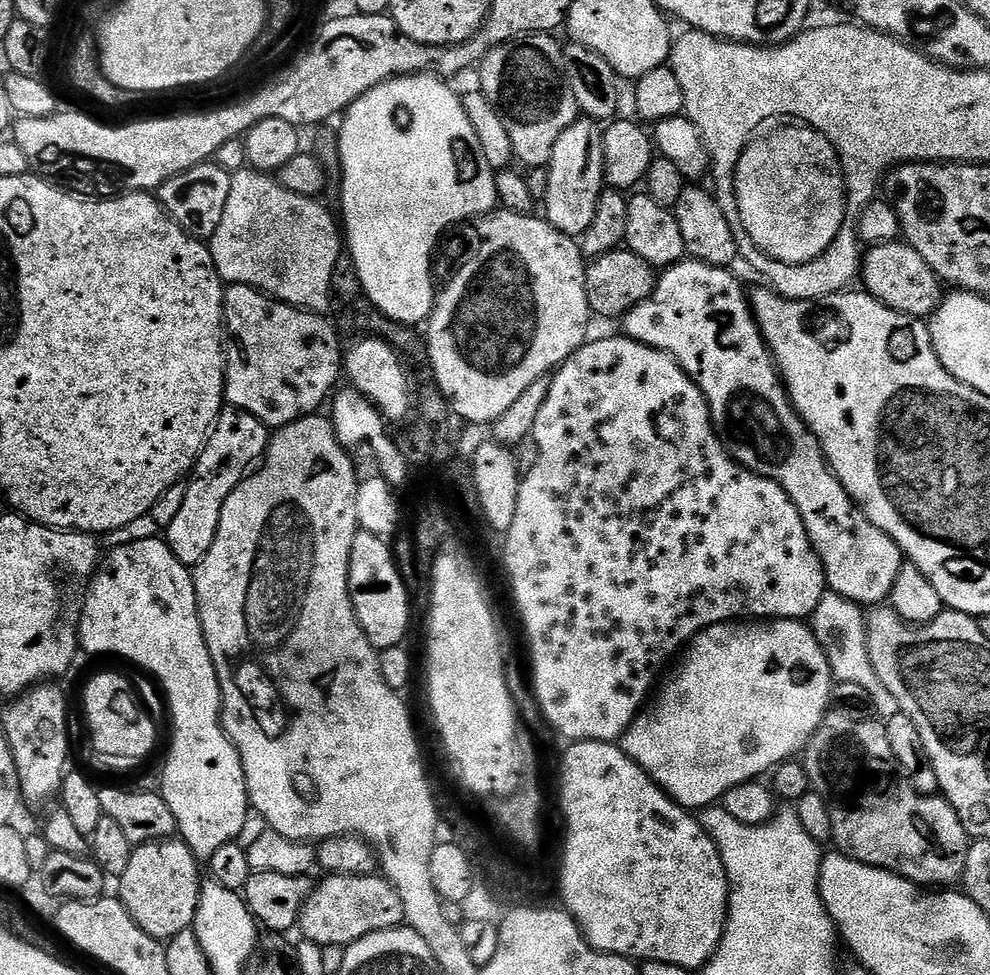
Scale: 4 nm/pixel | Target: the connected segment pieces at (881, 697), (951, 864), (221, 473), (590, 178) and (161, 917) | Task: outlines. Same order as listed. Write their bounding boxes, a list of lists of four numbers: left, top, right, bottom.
[[810,591,901,718],[802,710,970,886],[166,406,269,566],[542,118,605,238],[118,838,202,942]]

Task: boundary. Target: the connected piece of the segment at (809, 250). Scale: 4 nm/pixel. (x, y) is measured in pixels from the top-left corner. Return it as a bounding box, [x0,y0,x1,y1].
[735,127,848,265]

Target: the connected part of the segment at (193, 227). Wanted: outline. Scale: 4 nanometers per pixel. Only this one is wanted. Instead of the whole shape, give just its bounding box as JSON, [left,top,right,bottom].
[154,162,231,241]

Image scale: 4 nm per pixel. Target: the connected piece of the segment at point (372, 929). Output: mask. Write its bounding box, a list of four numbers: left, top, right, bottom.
[298,875,405,948]

